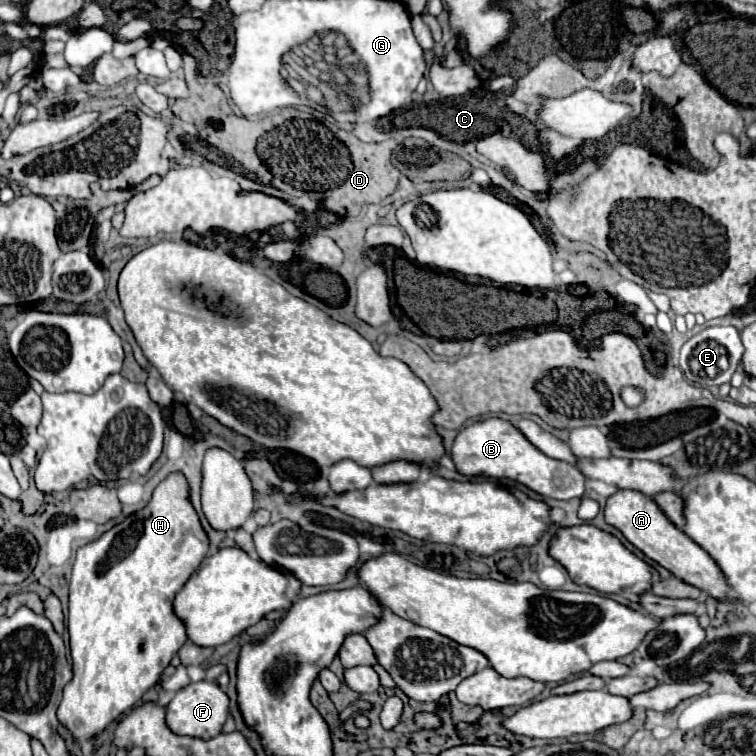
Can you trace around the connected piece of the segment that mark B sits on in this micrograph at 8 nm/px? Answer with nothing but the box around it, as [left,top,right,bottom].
[451,418,585,500]

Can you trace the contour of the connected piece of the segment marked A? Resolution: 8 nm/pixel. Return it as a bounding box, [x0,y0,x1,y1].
[603,488,729,600]

